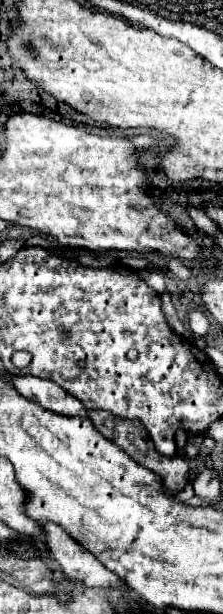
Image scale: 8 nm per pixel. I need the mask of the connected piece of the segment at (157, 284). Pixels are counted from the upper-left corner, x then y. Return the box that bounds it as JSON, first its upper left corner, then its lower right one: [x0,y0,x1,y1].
[144,271,166,292]

